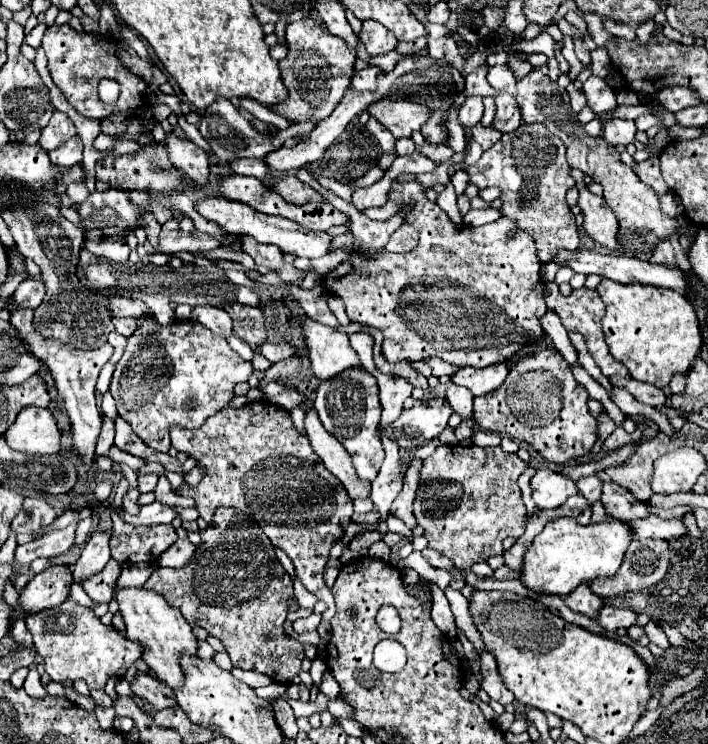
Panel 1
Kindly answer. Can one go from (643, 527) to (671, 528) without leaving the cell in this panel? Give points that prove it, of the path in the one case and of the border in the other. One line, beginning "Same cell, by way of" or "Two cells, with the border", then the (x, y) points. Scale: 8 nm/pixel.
Same cell, by way of (657, 528)

